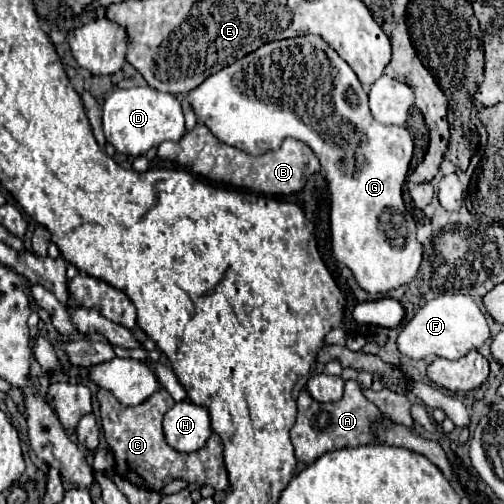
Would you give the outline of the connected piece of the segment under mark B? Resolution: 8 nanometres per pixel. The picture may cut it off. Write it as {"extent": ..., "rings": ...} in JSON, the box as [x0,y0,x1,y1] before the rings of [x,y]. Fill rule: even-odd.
{"extent":[158,125,320,195],"rings":[[[196,125],[192,131],[184,133],[180,141],[164,141],[158,147],[158,155],[164,159],[172,159],[182,165],[186,171],[200,175],[212,183],[226,183],[234,187],[252,189],[264,195],[290,195],[300,191],[306,185],[306,179],[320,171],[320,163],[312,149],[296,139],[284,139],[282,147],[276,151],[268,151],[264,155],[252,157],[240,149],[234,149],[222,141],[218,141],[206,125]]]}

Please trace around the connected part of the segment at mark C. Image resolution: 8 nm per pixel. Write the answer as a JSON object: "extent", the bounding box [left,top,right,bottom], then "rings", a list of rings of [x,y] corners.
{"extent":[96,389,230,491],"rings":[[[100,389],[96,399],[100,403],[101,429],[108,443],[108,451],[114,455],[116,461],[114,471],[120,477],[148,491],[160,491],[172,479],[186,479],[188,483],[196,483],[198,487],[210,485],[216,491],[226,491],[230,487],[228,471],[224,465],[222,439],[216,433],[210,435],[206,447],[190,455],[174,451],[164,441],[164,431],[162,431],[164,411],[174,407],[174,401],[166,389],[160,389],[158,393],[154,393],[150,399],[146,399],[136,407],[120,405],[116,397],[106,389]]]}

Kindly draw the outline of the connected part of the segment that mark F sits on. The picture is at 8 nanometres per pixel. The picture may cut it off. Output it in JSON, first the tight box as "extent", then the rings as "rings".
{"extent":[396,293,490,359],"rings":[[[444,293],[428,301],[410,323],[400,331],[396,345],[398,351],[410,359],[424,359],[428,355],[444,357],[444,359],[460,359],[468,351],[478,349],[490,337],[486,319],[474,299],[462,293]]]}

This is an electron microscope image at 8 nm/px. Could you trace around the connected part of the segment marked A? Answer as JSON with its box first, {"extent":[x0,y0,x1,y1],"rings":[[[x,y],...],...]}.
{"extent":[290,381,384,463],"rings":[[[346,381],[344,397],[340,401],[336,401],[336,403],[320,403],[320,401],[314,401],[310,397],[310,393],[306,389],[302,389],[300,395],[298,395],[298,417],[296,417],[296,425],[290,431],[290,439],[292,439],[292,445],[296,449],[296,459],[298,461],[304,461],[304,463],[312,463],[322,453],[328,453],[328,451],[334,451],[334,449],[342,449],[342,447],[358,447],[358,445],[372,443],[374,441],[374,435],[370,431],[370,419],[384,421],[380,417],[378,407],[372,405],[370,401],[366,401],[366,397],[362,395],[362,389],[360,389],[358,381]]]}

